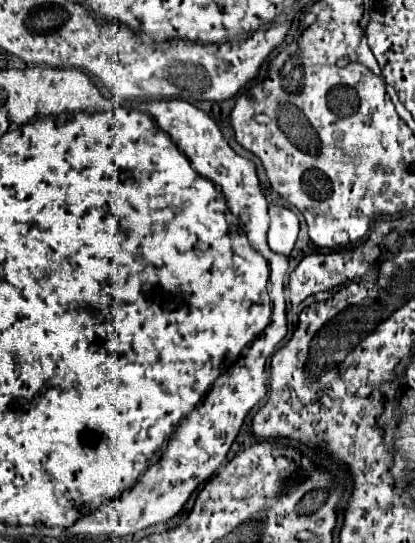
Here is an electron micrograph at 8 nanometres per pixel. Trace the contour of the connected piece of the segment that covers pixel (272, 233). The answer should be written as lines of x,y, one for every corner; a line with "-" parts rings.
270,206
270,230
268,230
268,246
288,256
294,248
298,236
298,218
290,208
284,206

